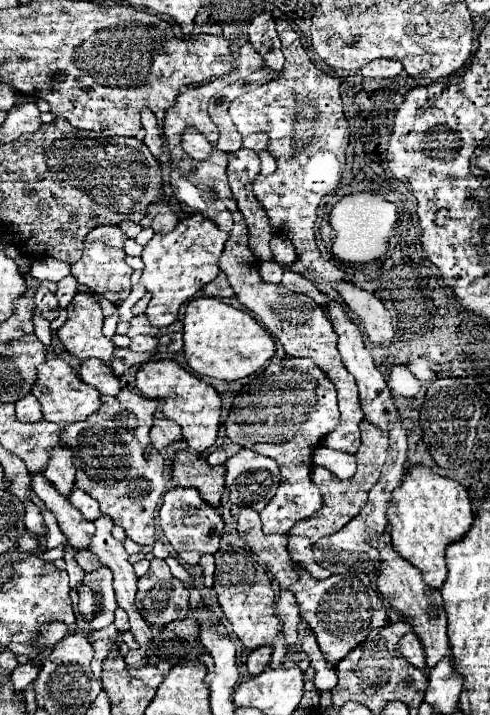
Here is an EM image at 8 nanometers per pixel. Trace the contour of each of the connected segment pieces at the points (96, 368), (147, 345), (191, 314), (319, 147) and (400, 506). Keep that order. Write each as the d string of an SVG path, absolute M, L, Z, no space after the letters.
M89 358L81 364L81 370L79 370L79 376L85 384L91 384L95 386L101 394L109 394L109 396L117 396L117 392L121 390L119 386L119 380L115 378L113 370L103 364L101 360L97 358Z
M137 336L137 338L131 338L129 348L135 350L135 352L153 352L157 348L157 338L153 338L153 336Z
M193 298L183 320L185 360L199 374L219 380L241 380L257 372L275 354L273 338L253 320L251 314L237 310L217 298Z
M277 20L277 32L285 54L285 64L279 78L235 98L229 106L229 116L241 136L265 132L269 138L267 150L277 160L277 170L263 178L257 176L253 180L253 194L265 208L273 230L287 236L297 248L297 260L291 264L291 270L305 278L311 278L313 274L313 278L319 280L317 290L339 302L339 294L331 288L331 282L347 280L347 274L321 258L315 244L313 226L321 198L335 190L345 168L349 124L341 104L341 80L313 64L289 22Z
M425 466L409 470L389 504L389 526L395 552L421 570L423 582L439 590L445 576L447 544L457 542L473 524L473 506L467 490L451 478L441 478Z

